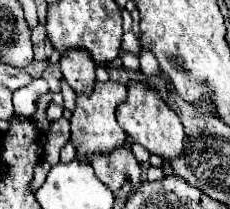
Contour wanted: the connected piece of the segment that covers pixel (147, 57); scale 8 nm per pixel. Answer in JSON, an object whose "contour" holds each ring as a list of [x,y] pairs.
{"contour":[[[140,48],[140,70],[146,74],[146,76],[156,76],[156,74],[160,74],[160,68],[158,68],[158,60],[156,60],[156,56],[150,52],[150,50],[146,50],[146,48]]]}

